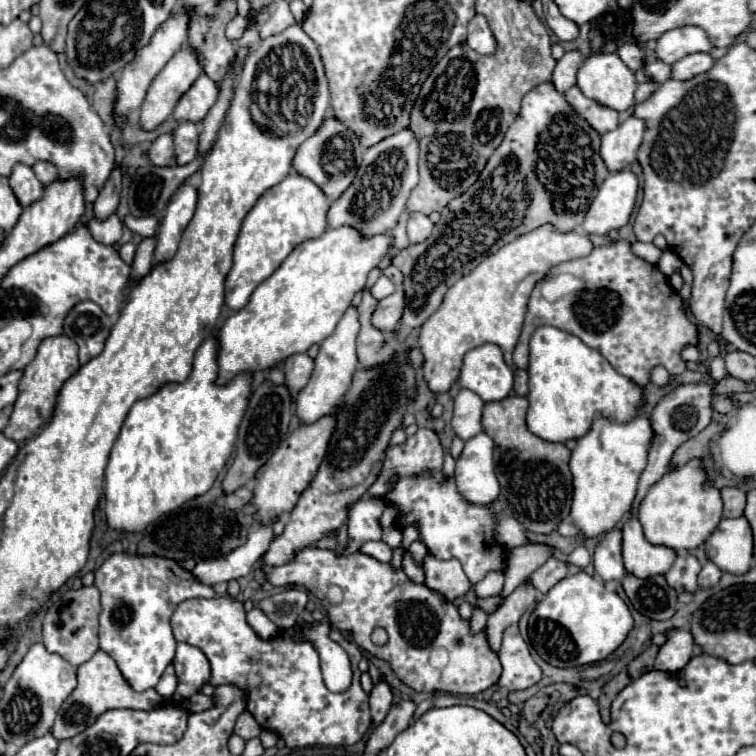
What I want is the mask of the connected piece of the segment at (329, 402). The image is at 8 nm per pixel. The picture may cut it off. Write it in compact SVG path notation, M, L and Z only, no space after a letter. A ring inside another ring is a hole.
M349 306L341 322L337 324L335 332L321 342L311 380L295 398L297 416L301 422L305 424L315 422L321 416L329 414L337 404L341 404L341 398L345 396L345 390L349 390L349 382L353 380L353 374L357 370L357 352L355 352L357 332L359 332L359 312L355 306Z

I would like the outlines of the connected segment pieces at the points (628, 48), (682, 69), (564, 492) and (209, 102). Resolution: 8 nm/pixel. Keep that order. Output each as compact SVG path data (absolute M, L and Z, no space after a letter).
M623 44L617 54L633 72L643 66L643 50L637 44Z
M691 54L691 56L685 56L681 58L679 62L675 62L671 68L671 78L675 80L689 80L701 72L707 72L711 66L713 66L713 58L709 54Z
M509 396L501 402L487 402L483 408L483 432L489 434L495 442L495 474L501 484L499 492L499 508L505 516L515 518L521 522L529 532L549 534L557 528L557 524L569 516L571 508L571 472L569 472L569 456L571 452L565 444L551 444L535 434L531 434L525 426L525 412L527 412L527 398Z
M201 74L177 102L173 118L179 122L195 122L195 124L203 122L205 114L209 114L209 110L213 108L213 102L217 102L217 94L219 94L217 84L205 74Z

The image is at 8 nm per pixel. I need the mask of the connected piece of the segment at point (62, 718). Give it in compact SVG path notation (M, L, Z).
M97 650L91 660L87 660L85 664L81 664L81 666L77 668L77 680L79 680L79 686L77 686L77 688L69 694L69 698L63 702L61 710L57 712L53 730L51 730L51 734L53 734L59 742L81 734L83 730L87 730L87 728L89 728L103 712L107 712L107 710L113 710L113 708L151 710L151 708L161 706L161 702L163 702L163 698L161 698L153 688L149 688L149 690L145 690L145 692L135 692L135 690L125 682L125 678L121 676L115 660L113 660L109 654L105 654L103 650Z

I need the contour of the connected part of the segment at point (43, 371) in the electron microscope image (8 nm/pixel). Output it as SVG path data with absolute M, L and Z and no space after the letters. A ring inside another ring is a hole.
M53 336L53 338L45 338L41 342L33 362L29 362L23 368L23 378L19 382L19 396L13 406L13 414L9 418L9 424L3 430L3 434L7 438L11 438L15 442L23 442L23 440L35 436L47 424L47 420L53 412L59 388L63 386L63 382L69 376L73 376L81 368L77 352L79 352L77 344L67 336Z

